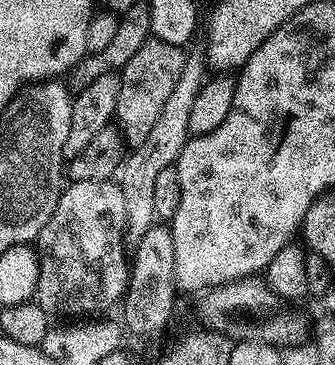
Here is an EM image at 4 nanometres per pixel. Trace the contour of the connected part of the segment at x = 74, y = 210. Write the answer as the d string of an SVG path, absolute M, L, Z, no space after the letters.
M80 179L63 190L56 213L48 217L48 225L44 225L36 240L40 261L36 302L47 315L82 317L87 313L102 313L105 307L113 303L115 306L121 300L130 281L128 251L124 246L125 230L124 193L120 193L114 179Z

